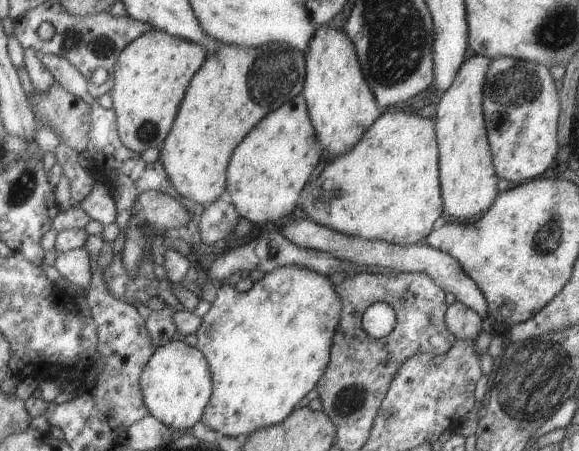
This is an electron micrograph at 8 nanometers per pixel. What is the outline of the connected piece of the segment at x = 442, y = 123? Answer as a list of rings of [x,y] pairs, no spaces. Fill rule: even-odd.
[[[474,54],[463,62],[455,81],[440,97],[436,116],[433,117],[445,215],[460,220],[485,213],[499,193],[497,182],[500,177],[493,163],[482,104],[487,70],[491,62],[490,57],[479,54]]]

